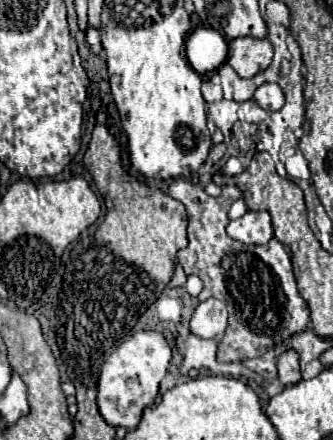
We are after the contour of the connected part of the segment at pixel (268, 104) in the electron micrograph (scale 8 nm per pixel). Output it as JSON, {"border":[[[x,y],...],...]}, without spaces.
{"border":[[[262,84],[254,92],[254,102],[258,102],[264,110],[280,110],[286,100],[278,84]]]}

